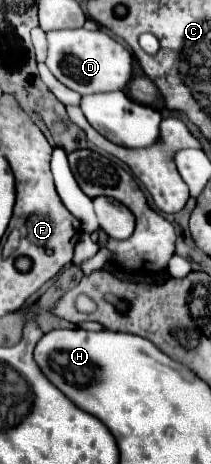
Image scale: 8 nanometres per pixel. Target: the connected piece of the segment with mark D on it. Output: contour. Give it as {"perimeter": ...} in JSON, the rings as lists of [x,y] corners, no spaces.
{"perimeter":[[[73,29],[73,31],[47,31],[47,59],[45,65],[49,71],[69,89],[87,95],[87,93],[101,93],[123,89],[131,79],[131,53],[115,41],[107,31],[87,31],[87,29]]]}

